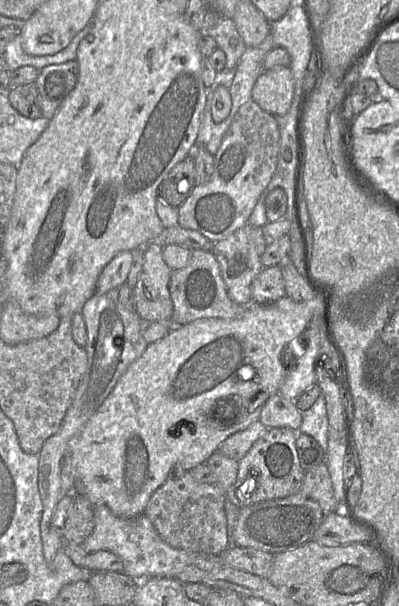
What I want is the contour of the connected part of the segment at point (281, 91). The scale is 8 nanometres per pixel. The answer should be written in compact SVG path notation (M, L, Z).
M289 66L265 70L252 89L252 99L267 113L284 116L291 108L295 81Z

